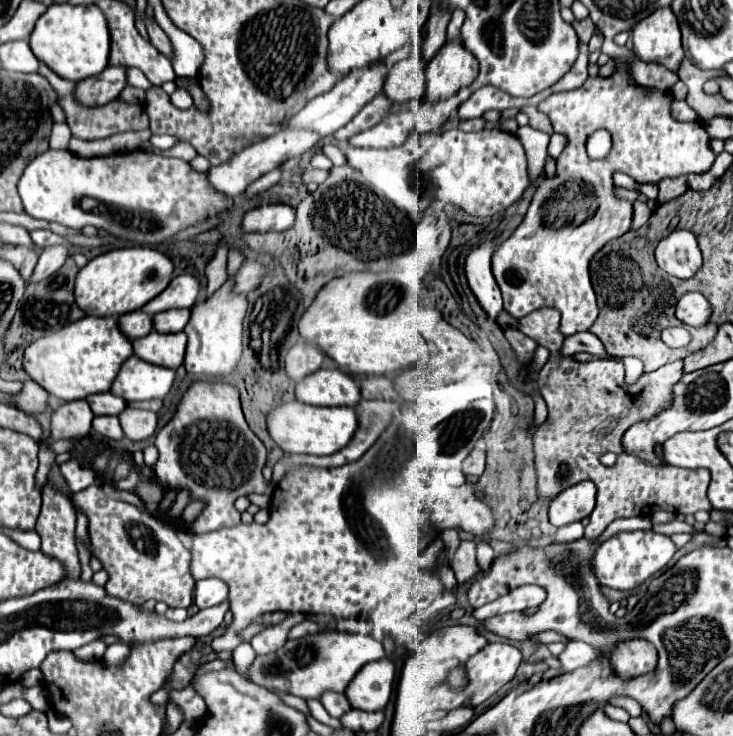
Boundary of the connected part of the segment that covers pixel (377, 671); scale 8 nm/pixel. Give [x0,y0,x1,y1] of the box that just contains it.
[347,658,395,710]

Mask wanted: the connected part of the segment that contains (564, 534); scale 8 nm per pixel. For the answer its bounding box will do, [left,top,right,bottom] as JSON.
[557,522,583,542]

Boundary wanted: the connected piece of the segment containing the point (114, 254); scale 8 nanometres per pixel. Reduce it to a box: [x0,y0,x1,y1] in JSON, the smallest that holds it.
[75,246,173,316]

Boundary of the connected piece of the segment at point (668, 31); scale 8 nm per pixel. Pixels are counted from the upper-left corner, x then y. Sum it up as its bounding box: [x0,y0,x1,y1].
[631,8,685,72]

